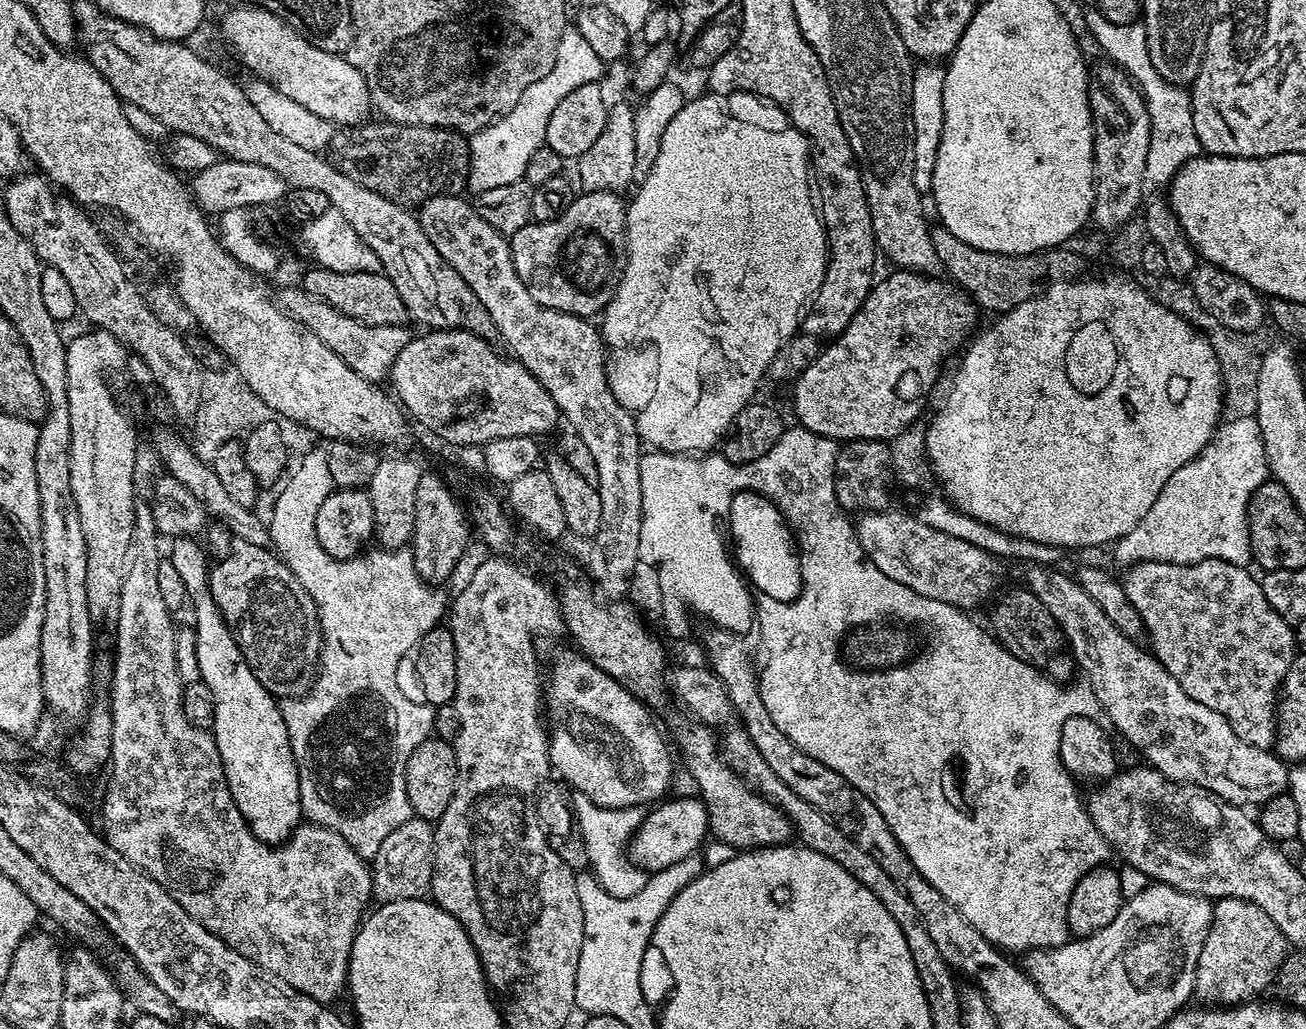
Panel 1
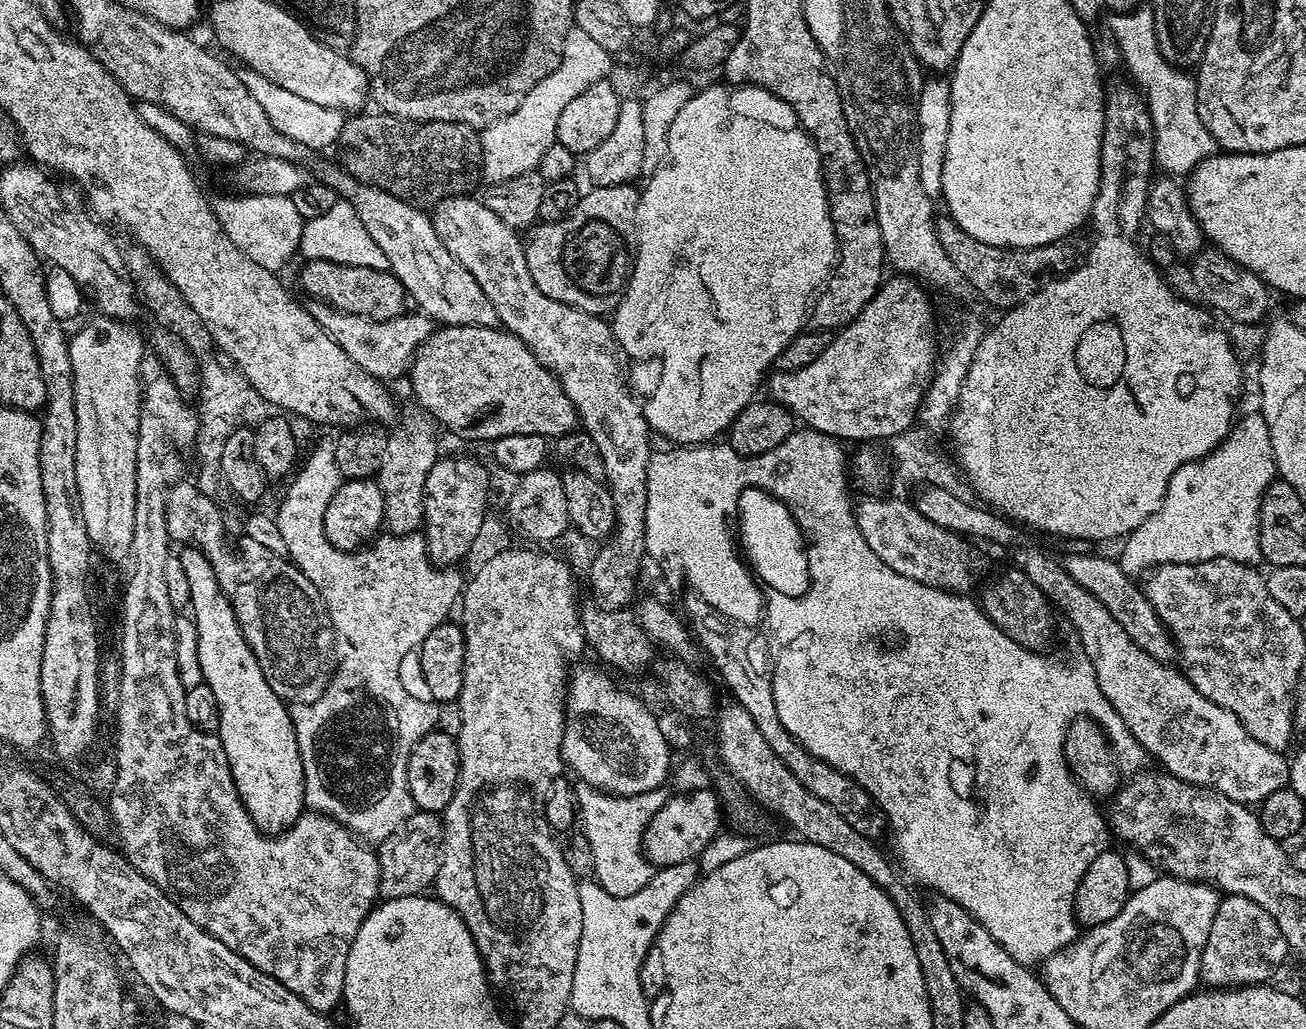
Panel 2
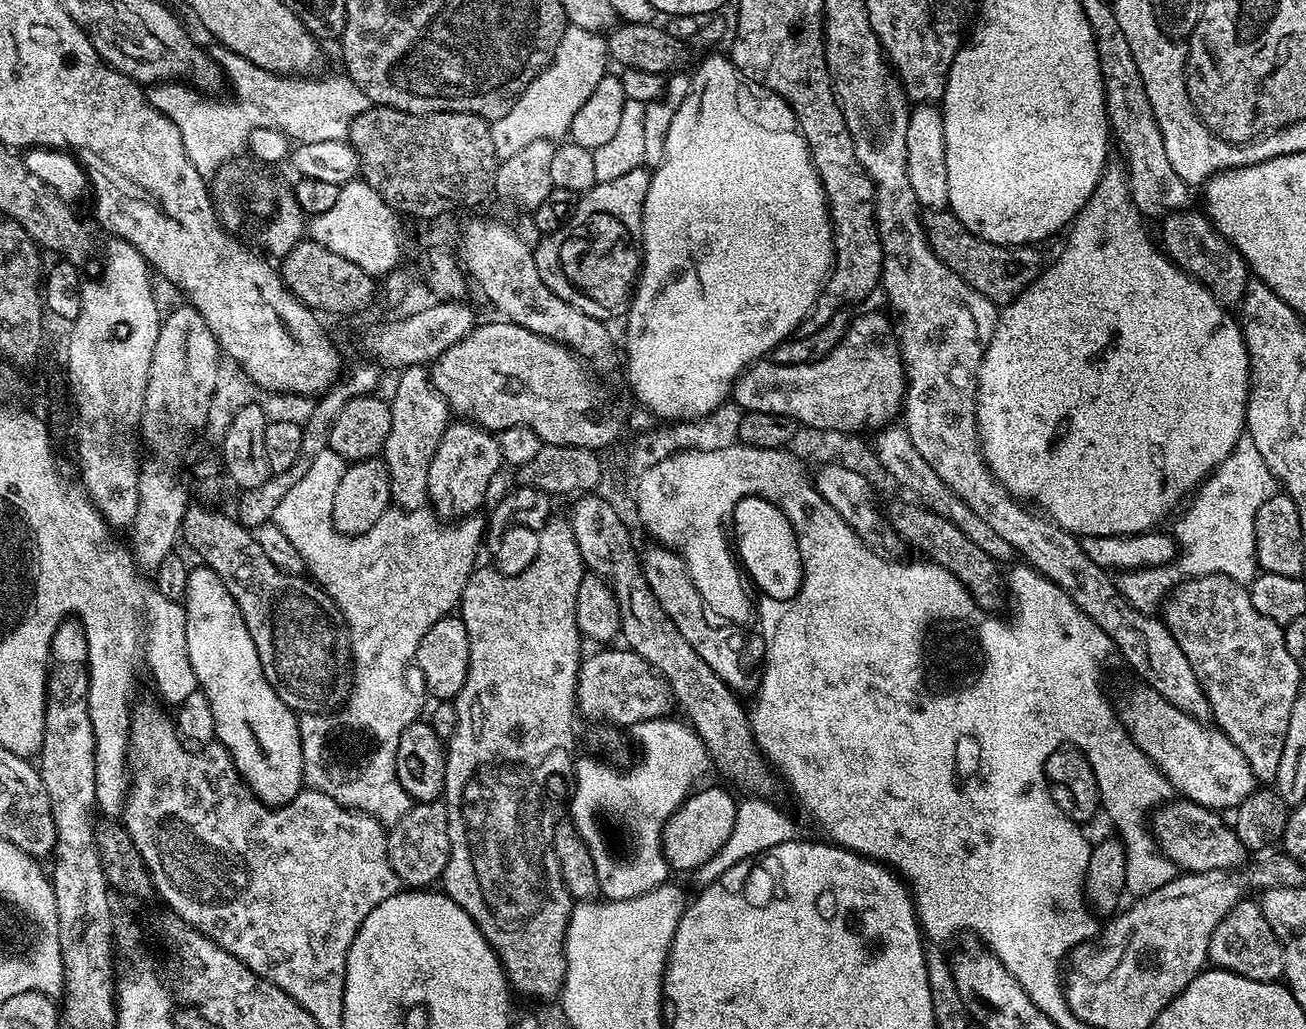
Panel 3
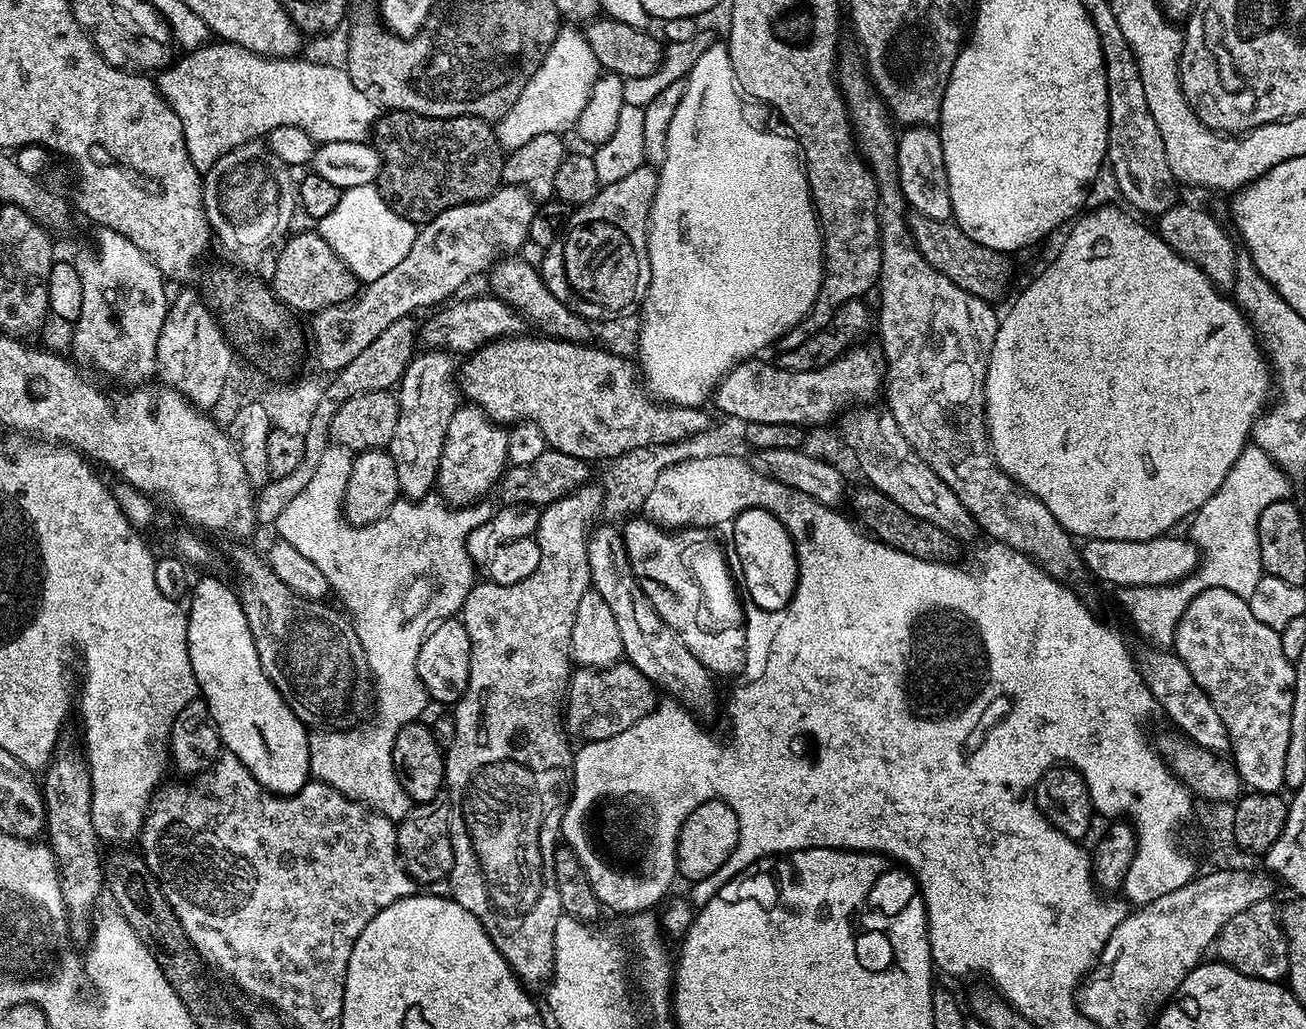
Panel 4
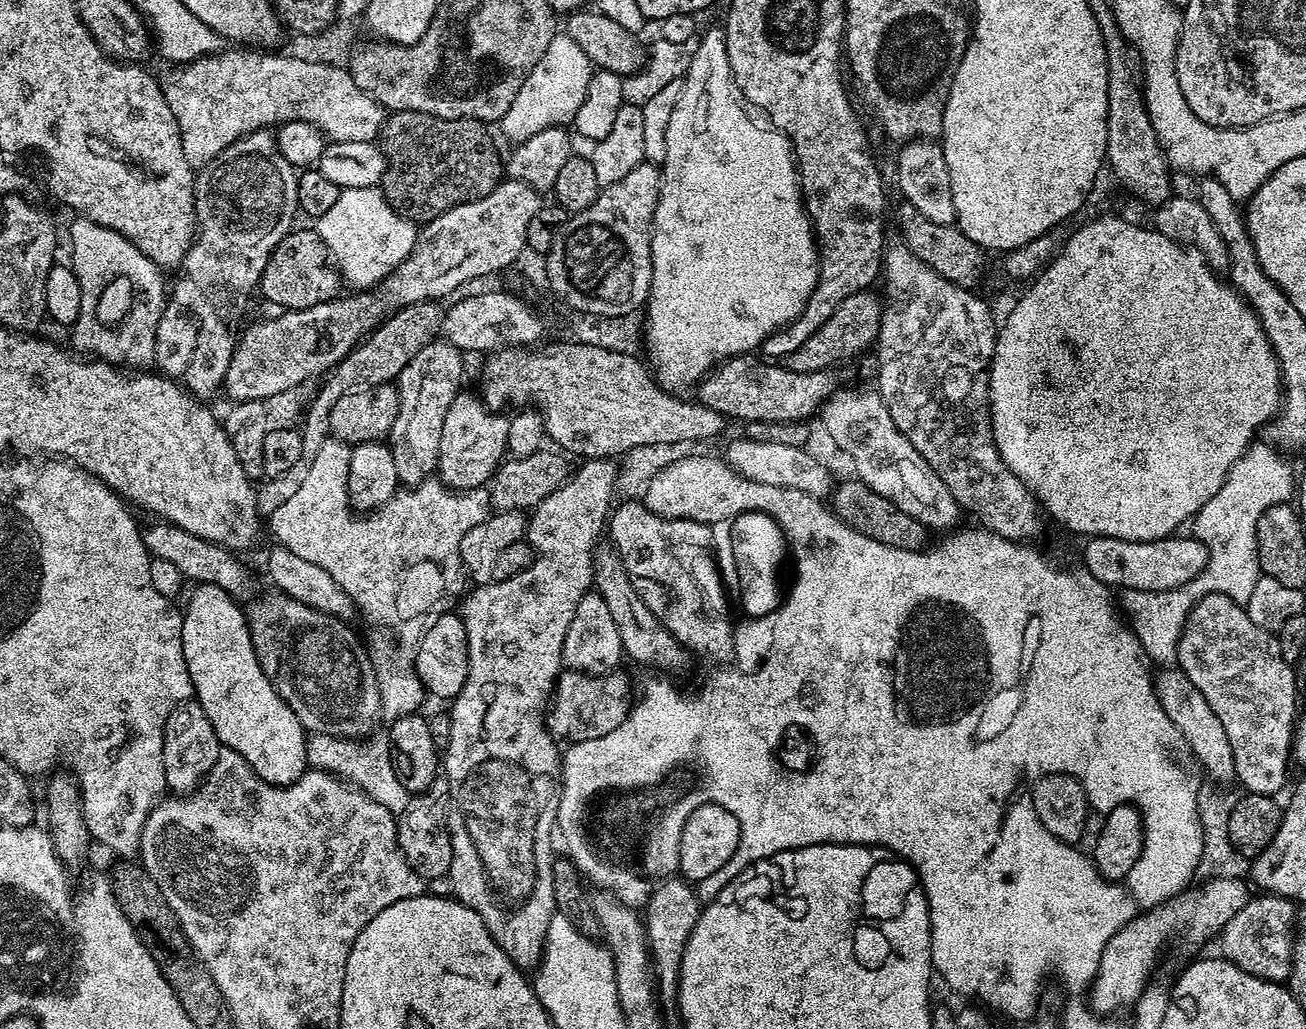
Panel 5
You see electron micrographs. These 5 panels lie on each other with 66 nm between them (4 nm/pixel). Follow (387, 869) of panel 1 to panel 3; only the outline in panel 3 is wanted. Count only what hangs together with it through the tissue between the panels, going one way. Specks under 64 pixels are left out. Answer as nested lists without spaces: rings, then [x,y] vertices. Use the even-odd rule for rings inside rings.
[[[443,799],[413,803],[388,832],[390,866],[401,885],[424,890],[435,885],[446,870],[446,858],[450,854],[448,809]]]

